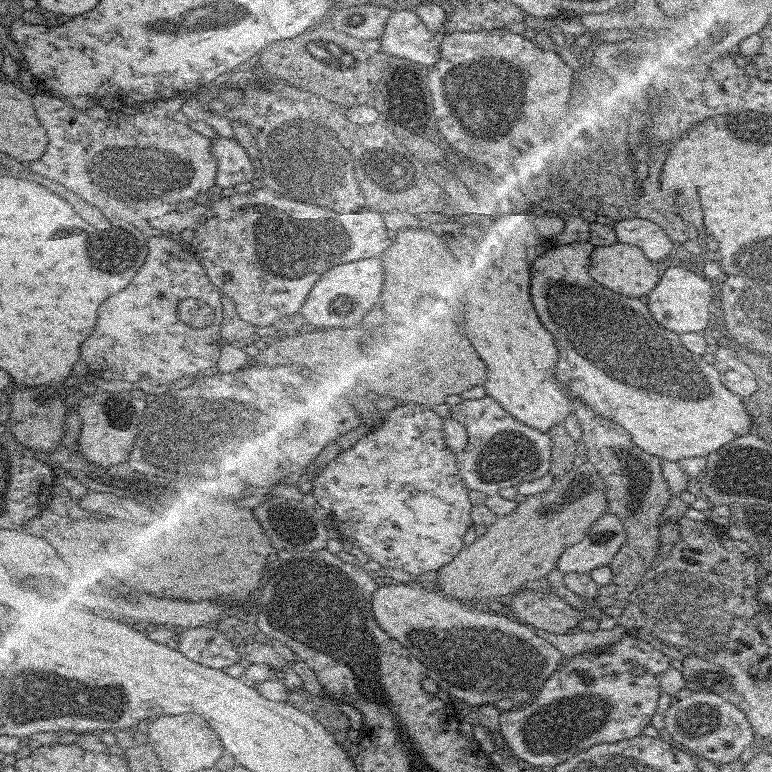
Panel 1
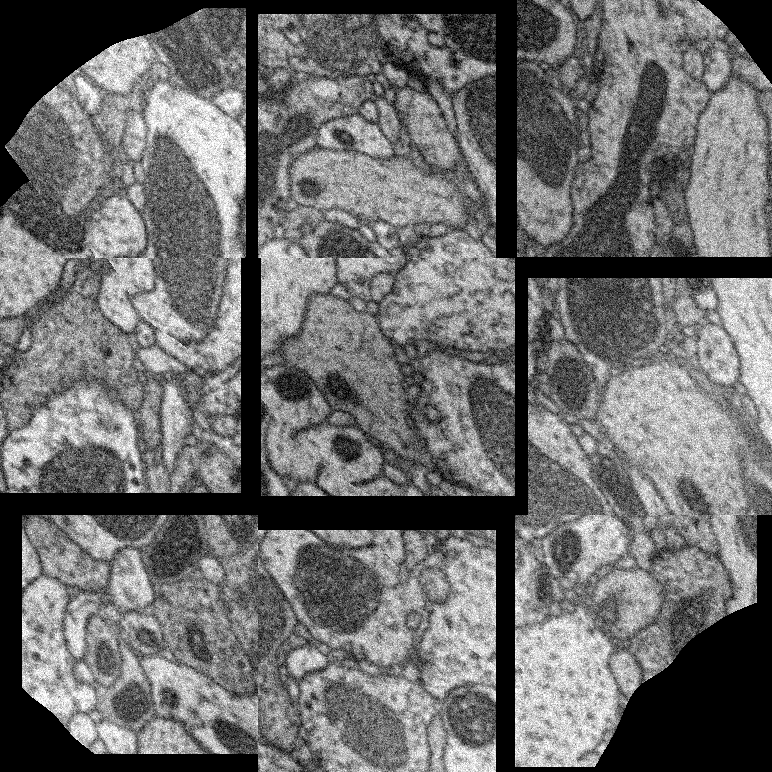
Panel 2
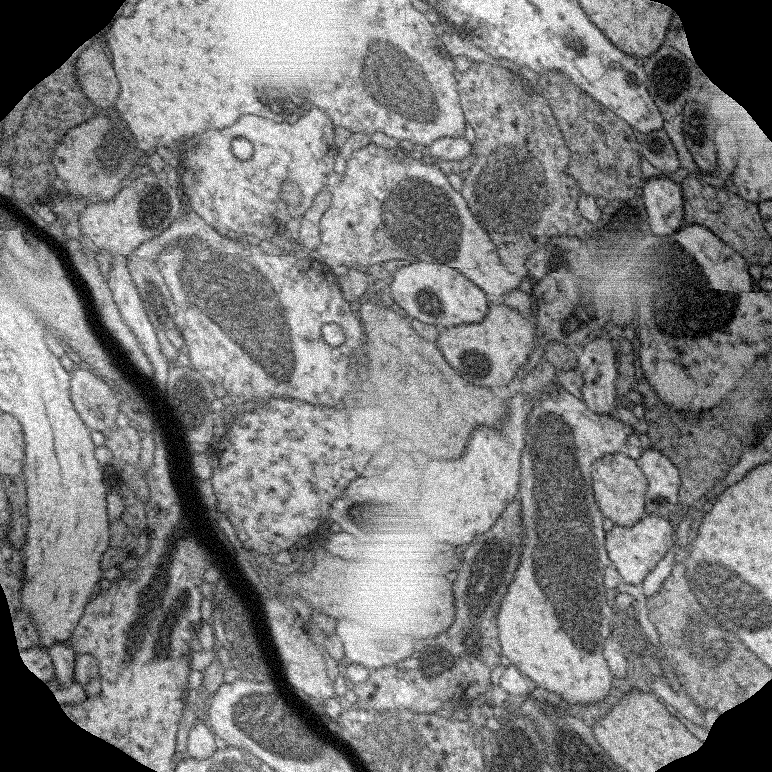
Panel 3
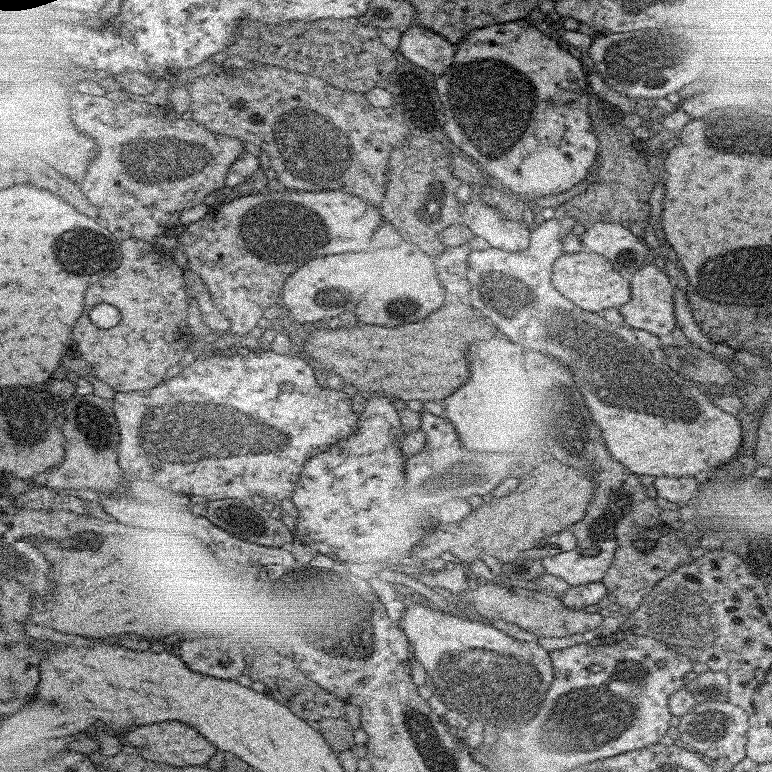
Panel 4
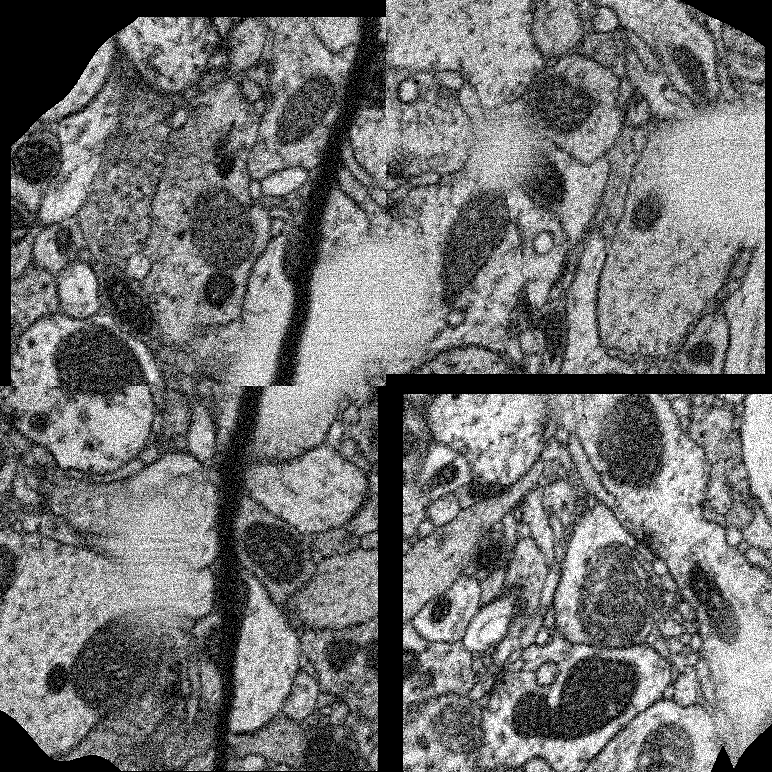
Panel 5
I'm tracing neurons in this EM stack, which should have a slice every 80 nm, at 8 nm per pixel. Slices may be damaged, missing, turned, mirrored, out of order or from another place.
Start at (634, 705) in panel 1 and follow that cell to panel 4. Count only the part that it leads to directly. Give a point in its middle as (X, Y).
(586, 716)

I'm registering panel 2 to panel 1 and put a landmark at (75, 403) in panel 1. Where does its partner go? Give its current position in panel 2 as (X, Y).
(587, 594)

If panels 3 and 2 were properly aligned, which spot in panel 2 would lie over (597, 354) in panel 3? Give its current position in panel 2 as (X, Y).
(180, 421)

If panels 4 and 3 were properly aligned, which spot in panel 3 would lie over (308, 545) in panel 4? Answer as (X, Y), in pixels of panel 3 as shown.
(213, 466)

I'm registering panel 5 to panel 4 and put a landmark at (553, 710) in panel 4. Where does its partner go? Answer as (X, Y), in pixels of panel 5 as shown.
(606, 657)

